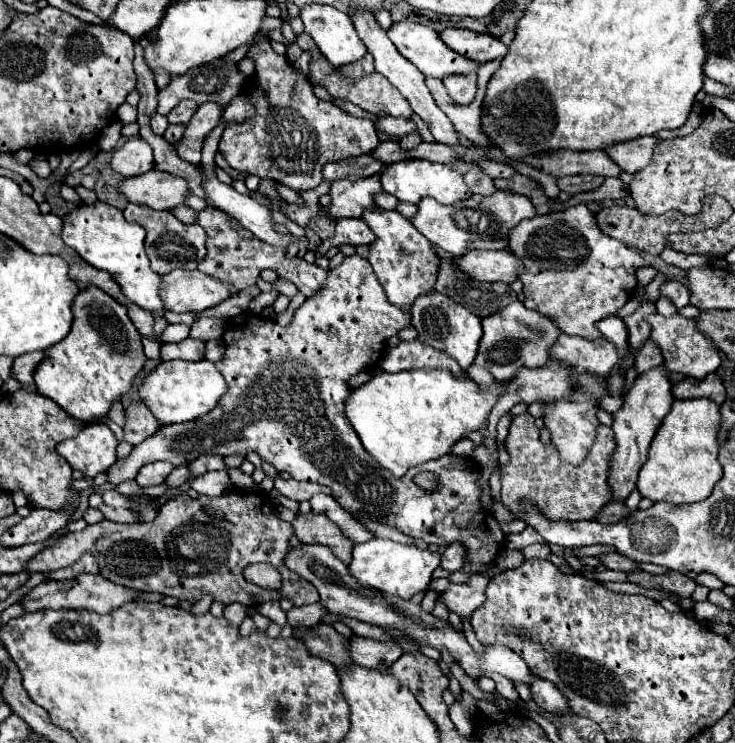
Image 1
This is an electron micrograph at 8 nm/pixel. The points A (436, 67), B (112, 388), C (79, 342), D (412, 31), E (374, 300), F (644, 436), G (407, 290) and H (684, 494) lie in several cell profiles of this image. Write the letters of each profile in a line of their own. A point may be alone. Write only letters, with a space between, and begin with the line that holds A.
A D
B C
E
F
G
H

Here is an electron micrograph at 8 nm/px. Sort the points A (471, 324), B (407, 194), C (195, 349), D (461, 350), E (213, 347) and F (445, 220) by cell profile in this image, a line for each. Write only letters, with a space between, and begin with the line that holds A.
A D
B
C
E
F

